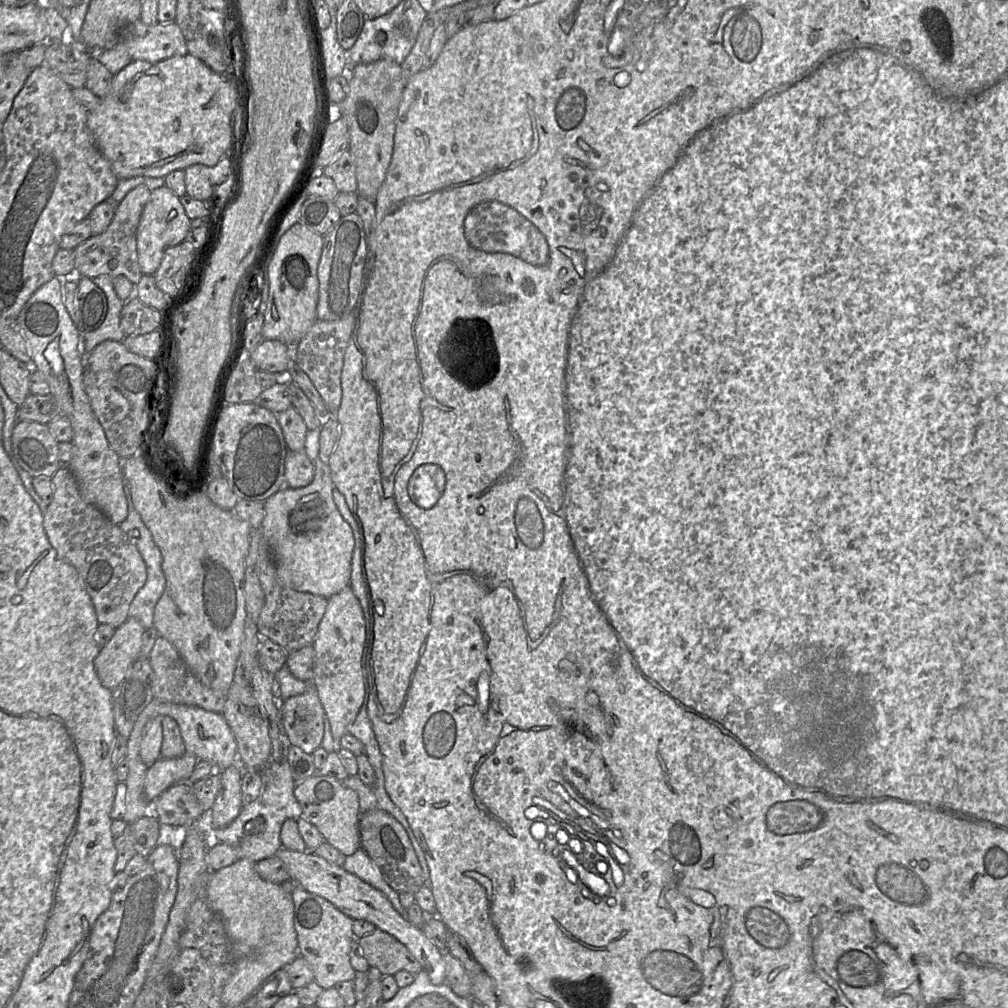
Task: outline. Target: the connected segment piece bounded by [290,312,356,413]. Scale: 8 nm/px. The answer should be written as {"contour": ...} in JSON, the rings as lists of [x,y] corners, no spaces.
{"contour":[[[356,312],[335,321],[317,319],[308,333],[292,347],[292,358],[308,375],[331,413],[336,413],[342,397],[341,371],[344,353],[356,322]]]}

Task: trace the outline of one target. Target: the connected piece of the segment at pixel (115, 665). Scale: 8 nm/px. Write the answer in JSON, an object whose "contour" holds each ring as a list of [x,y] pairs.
{"contour":[[[128,617],[115,629],[109,642],[100,648],[94,666],[101,684],[115,692],[133,662],[140,656],[144,626],[134,617]]]}

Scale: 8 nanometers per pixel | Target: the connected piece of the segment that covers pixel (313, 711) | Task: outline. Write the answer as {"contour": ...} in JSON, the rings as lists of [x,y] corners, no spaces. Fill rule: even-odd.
{"contour":[[[308,683],[307,690],[280,702],[281,722],[290,745],[297,746],[305,753],[312,753],[321,746],[324,735],[324,709],[316,689]]]}

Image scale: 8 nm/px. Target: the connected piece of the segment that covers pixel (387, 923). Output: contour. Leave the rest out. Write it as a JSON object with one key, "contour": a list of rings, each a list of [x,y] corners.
{"contour":[[[281,847],[275,856],[285,864],[291,880],[297,885],[328,900],[352,920],[368,921],[374,924],[376,928],[392,935],[405,945],[417,959],[422,966],[422,971],[427,972],[432,984],[445,983],[446,962],[444,953],[426,937],[422,929],[402,917],[380,890],[372,887],[356,875],[347,872],[342,867],[332,864],[307,850],[296,852]]]}

